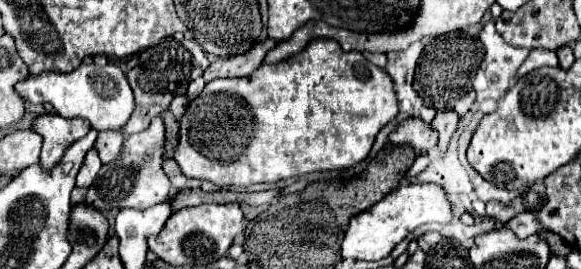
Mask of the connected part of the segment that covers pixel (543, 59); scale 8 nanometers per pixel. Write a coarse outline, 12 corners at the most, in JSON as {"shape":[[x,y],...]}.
{"shape":[[531,51],[519,67],[517,77],[537,67],[557,67],[555,51]]}

